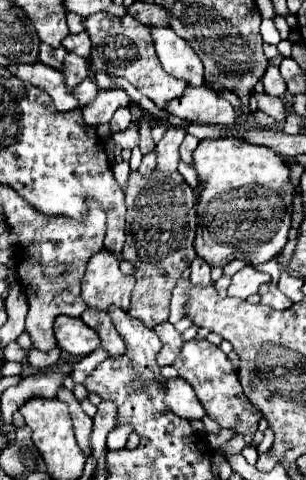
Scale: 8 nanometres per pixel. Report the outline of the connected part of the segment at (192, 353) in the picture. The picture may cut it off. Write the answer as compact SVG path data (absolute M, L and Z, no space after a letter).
M189 340L183 344L183 350L173 366L179 370L179 376L193 386L199 402L207 410L207 416L217 420L223 428L235 428L245 436L247 444L251 444L261 414L245 398L243 388L237 380L237 372L233 370L229 358L221 352L221 348L211 344L209 340Z

